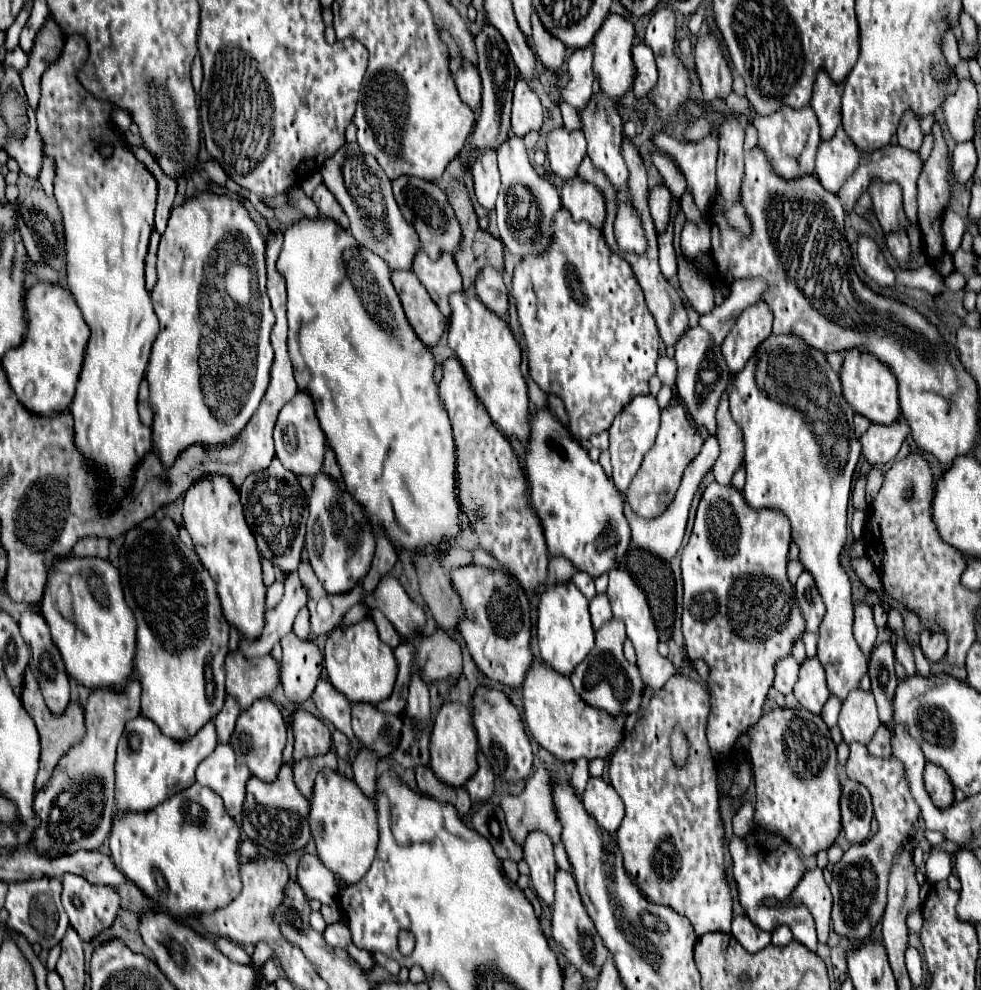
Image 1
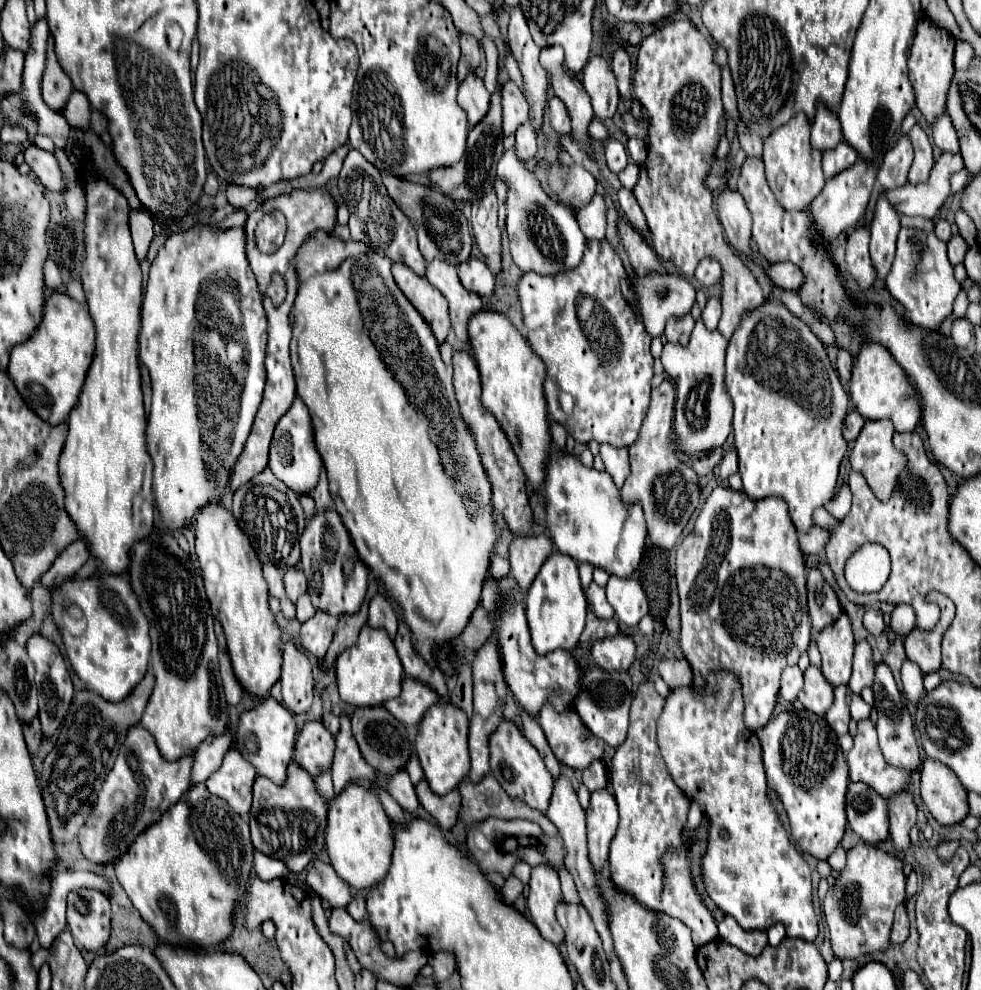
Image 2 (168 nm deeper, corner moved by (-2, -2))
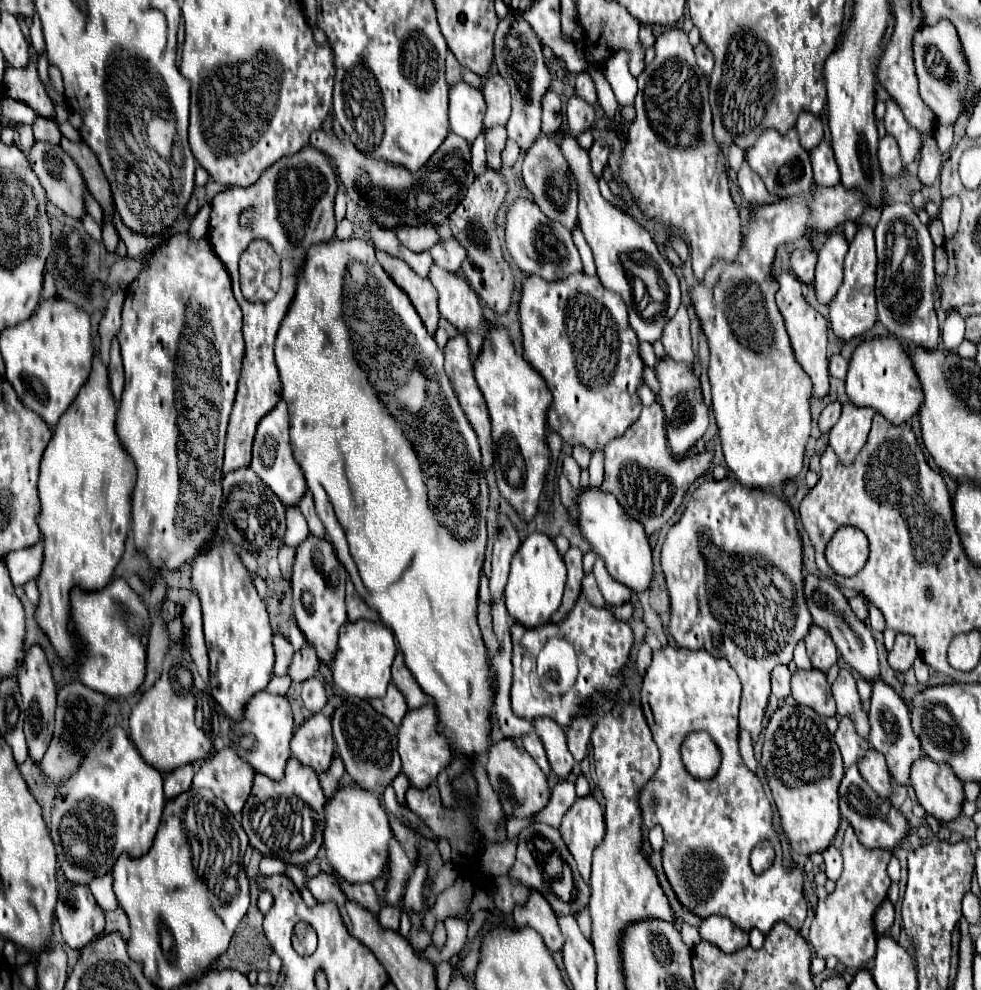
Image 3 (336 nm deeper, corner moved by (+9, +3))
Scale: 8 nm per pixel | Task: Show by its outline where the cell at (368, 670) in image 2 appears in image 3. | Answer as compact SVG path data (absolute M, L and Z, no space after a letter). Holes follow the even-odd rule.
M346 622L340 628L338 638L338 652L332 662L332 674L334 684L344 690L348 696L372 700L372 698L384 698L386 686L390 684L390 668L394 662L398 648L392 630L388 630L382 622Z

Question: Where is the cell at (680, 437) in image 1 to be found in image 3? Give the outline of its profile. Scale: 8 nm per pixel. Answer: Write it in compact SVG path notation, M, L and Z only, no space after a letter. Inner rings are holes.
M654 402L642 408L638 420L620 438L604 446L604 482L600 488L602 492L614 494L626 514L644 524L648 536L658 532L674 516L688 486L710 468L712 458L712 452L702 452L692 458L674 458L660 436L664 436L664 412L660 404Z

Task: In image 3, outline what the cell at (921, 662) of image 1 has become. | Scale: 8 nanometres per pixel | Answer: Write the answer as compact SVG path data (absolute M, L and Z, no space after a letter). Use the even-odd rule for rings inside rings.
M918 657L915 660L913 667L914 667L914 671L915 671L918 682L922 684L923 683L927 684L927 681L930 677L929 668L928 668L929 666L922 661L922 658Z

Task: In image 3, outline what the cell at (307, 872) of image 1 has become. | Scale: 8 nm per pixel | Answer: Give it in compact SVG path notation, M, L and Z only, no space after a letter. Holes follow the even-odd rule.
M342 880L340 886L342 886L342 890L348 894L350 900L358 902L358 904L364 906L366 910L370 910L372 914L378 914L378 912L380 912L380 908L382 908L380 896L376 894L376 898L374 898L374 888L372 888L372 884L348 884L348 882Z

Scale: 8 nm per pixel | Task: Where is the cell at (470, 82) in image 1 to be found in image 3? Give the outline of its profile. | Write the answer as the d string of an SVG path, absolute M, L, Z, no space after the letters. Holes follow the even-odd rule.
M458 82L450 88L450 132L462 136L470 146L484 132L484 112L486 104L480 90L468 86L466 82Z

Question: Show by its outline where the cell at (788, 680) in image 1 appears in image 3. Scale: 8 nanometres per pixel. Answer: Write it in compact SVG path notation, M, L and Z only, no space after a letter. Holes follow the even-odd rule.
M776 666L772 670L772 694L784 700L790 694L790 670L788 666Z

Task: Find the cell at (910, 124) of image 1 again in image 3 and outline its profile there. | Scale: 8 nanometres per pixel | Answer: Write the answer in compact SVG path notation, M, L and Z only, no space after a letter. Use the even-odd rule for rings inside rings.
M886 134L880 140L878 160L880 160L880 168L882 168L886 178L896 178L904 170L904 164L902 164L902 158L900 158L900 150L898 150L898 142L890 134Z

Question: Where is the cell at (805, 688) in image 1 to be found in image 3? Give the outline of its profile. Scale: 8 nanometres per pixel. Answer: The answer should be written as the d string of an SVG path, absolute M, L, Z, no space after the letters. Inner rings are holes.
M812 668L812 670L798 670L792 676L792 698L816 710L822 716L834 716L836 704L830 692L830 686L826 682L826 674Z

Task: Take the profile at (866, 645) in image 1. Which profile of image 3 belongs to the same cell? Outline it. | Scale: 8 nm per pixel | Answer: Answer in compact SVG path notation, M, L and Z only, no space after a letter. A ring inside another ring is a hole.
M840 670L840 676L832 684L832 694L836 700L838 714L850 718L850 722L856 726L858 734L868 740L868 734L870 734L868 714L862 708L862 700L856 692L856 680L852 678L850 670Z

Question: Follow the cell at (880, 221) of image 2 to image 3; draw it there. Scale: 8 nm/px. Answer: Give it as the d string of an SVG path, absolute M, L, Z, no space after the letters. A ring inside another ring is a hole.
M862 226L854 240L850 242L848 254L844 258L844 280L840 290L834 294L832 304L828 304L828 328L834 334L834 340L848 342L858 334L868 332L876 322L876 246L874 246L874 230L870 226Z

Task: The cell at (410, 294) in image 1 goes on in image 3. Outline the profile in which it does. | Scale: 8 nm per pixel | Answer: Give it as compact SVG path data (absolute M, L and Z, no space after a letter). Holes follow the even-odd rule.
M376 250L376 258L378 258L380 266L388 272L388 276L408 294L408 298L410 298L412 306L416 308L416 312L420 314L426 330L434 336L440 314L438 314L438 294L436 294L436 288L432 286L432 282L428 282L428 278L418 276L400 258L394 258L382 250Z

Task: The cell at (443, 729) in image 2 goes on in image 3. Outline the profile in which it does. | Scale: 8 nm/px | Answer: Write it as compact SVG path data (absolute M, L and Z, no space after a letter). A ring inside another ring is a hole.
M432 704L422 706L420 710L408 710L398 728L398 752L402 758L402 772L408 776L410 784L420 790L436 782L438 774L450 764L452 750L446 738L436 730L436 710Z

